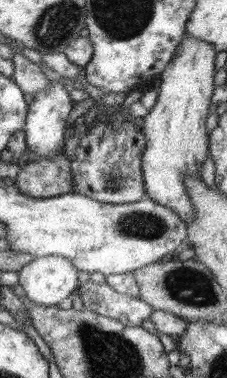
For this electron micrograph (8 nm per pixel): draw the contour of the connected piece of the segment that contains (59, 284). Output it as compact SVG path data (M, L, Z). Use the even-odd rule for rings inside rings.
M53 255L34 258L17 275L29 301L44 307L58 306L79 285L79 269L71 260Z

